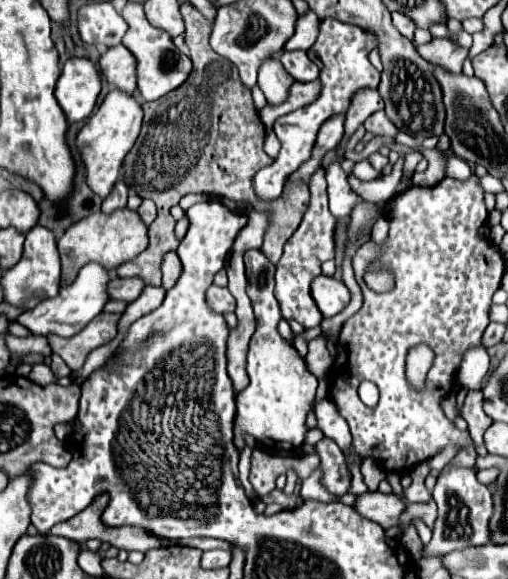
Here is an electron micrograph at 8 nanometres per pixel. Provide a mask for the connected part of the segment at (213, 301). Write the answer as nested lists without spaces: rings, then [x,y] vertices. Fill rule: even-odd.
[[[212,284],[208,288],[208,292],[206,292],[206,304],[216,314],[226,314],[226,312],[234,312],[236,310],[236,300],[230,294],[230,290],[228,288],[220,288],[216,284]]]

